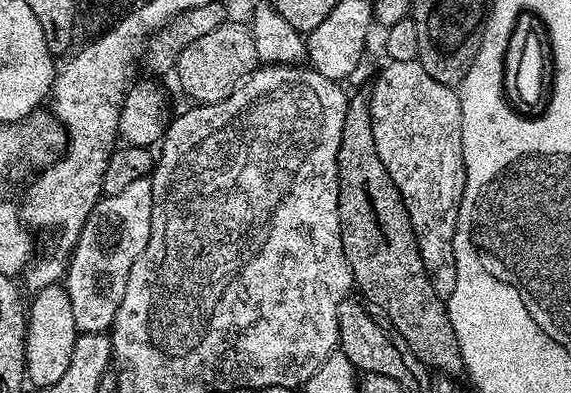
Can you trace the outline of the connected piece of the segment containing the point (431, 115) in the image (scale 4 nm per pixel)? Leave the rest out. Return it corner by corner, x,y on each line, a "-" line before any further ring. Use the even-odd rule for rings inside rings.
420,60
389,61
386,66
386,69
378,75
369,100
376,150
379,151
383,166
390,173
395,187
402,195
430,281
438,296
448,299
451,291
455,291
453,240
459,207
465,190
461,98
454,86
444,85
439,78
431,76
421,66

